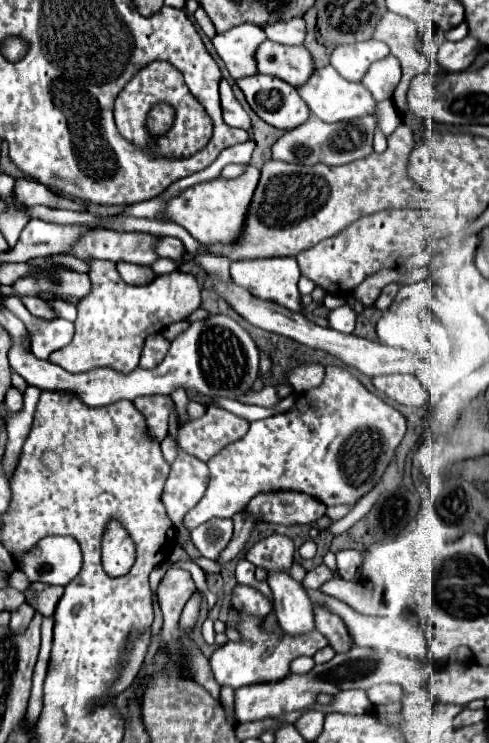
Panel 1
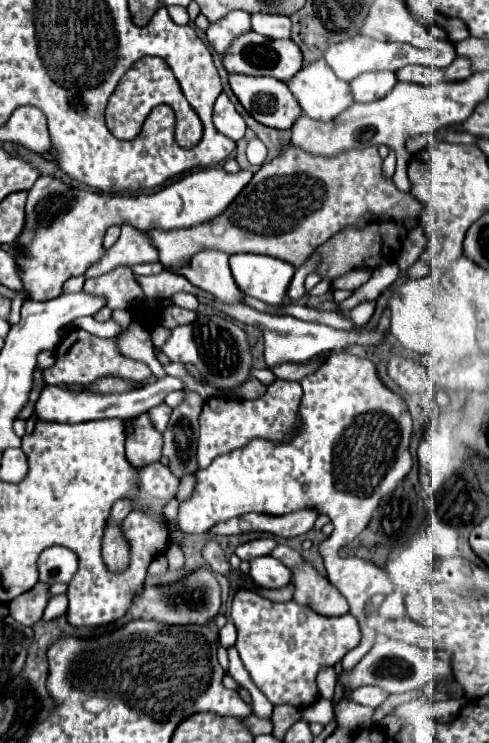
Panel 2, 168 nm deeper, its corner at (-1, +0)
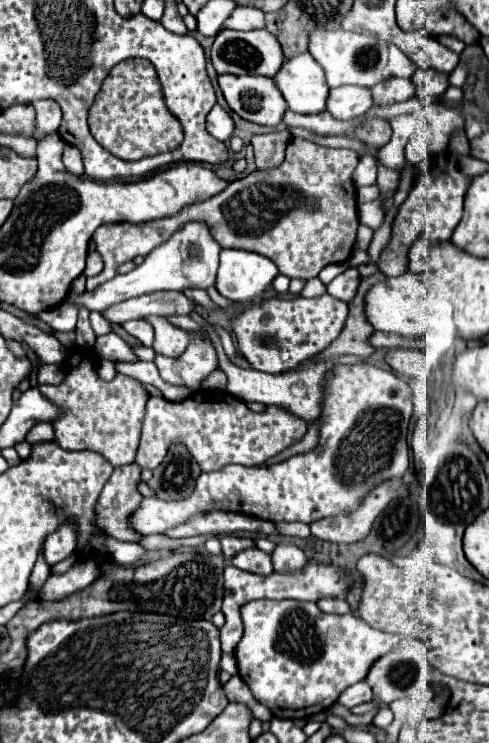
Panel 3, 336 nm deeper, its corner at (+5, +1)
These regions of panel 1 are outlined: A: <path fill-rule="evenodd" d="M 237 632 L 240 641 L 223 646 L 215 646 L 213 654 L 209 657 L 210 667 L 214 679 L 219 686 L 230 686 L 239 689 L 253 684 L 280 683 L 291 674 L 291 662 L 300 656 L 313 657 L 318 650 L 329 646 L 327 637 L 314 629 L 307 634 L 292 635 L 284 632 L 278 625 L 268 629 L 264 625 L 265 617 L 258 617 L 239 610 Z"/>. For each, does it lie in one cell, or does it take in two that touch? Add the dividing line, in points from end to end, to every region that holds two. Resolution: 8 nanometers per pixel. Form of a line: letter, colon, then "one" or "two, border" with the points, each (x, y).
A: one

